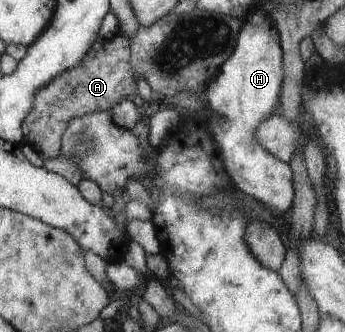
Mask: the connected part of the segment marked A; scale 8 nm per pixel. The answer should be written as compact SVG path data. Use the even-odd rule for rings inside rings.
M122 33L113 37L111 40L98 39L91 45L91 49L87 51L87 55L83 57L80 65L63 71L61 75L57 75L55 79L51 79L43 89L37 91L35 99L33 99L33 107L29 111L29 115L25 117L25 121L21 123L23 135L29 139L30 145L38 151L43 151L44 159L58 158L61 153L61 139L63 133L71 121L87 115L87 113L99 113L101 111L111 112L121 101L126 98L133 98L138 92L138 85L131 75L131 67L129 67L130 57L130 41L129 38Z

